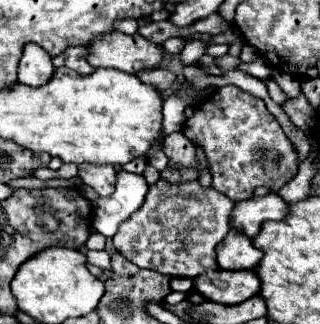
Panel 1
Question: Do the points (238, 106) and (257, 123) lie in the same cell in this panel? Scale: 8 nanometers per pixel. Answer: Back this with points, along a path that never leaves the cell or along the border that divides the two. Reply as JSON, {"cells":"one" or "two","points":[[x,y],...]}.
{"cells":"one","points":[[253,117]]}

